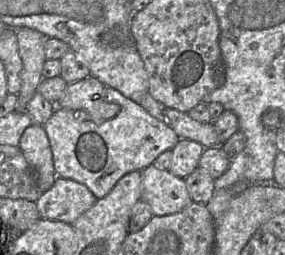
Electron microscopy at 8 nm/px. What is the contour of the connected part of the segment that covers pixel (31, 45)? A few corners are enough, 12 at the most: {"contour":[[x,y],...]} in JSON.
{"contour":[[16,30],[22,60],[18,110],[25,110],[43,79],[49,37]]}

